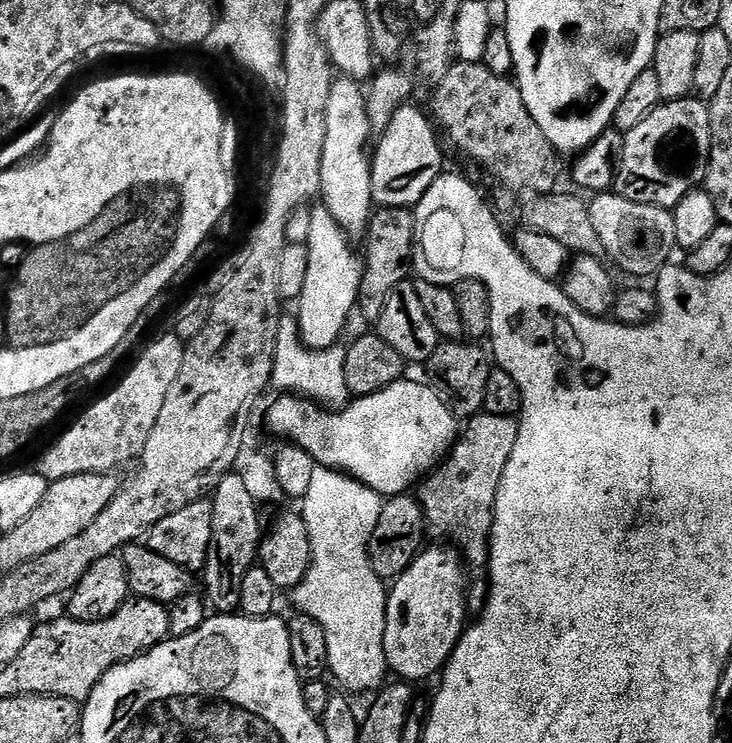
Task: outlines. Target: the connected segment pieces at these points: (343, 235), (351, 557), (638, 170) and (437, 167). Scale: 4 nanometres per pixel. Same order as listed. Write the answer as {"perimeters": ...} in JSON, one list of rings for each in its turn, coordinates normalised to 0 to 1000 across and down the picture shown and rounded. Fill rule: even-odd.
{"perimeters":[[[[433,277],[421,291],[423,315],[421,341],[423,358],[418,363],[418,385],[407,405],[410,421],[402,425],[410,439],[410,456],[421,468],[452,468],[470,447],[475,424],[484,420],[492,402],[492,376],[497,367],[493,346],[481,341],[478,319],[451,288],[448,280]]],[[[432,627],[423,647],[423,657],[413,672],[415,681],[414,715],[418,717],[418,736],[423,744],[421,767],[408,786],[398,798],[399,808],[406,813],[414,828],[434,837],[444,851],[447,903],[477,933],[503,931],[518,927],[526,919],[525,904],[531,903],[525,879],[525,855],[527,853],[527,816],[530,798],[526,782],[511,773],[508,758],[503,754],[503,731],[511,719],[511,708],[516,708],[519,688],[525,673],[515,662],[482,646],[467,635],[452,630]]],[[[936,132],[904,137],[866,175],[851,179],[852,195],[847,218],[842,222],[839,257],[861,272],[877,272],[888,277],[919,281],[937,261],[952,257],[967,233],[967,214],[973,201],[973,176],[967,140],[955,132]]],[[[557,137],[538,152],[533,167],[525,178],[518,179],[515,188],[519,190],[514,194],[514,206],[510,203],[505,210],[508,273],[519,280],[561,281],[578,266],[582,256],[593,250],[593,245],[609,226],[607,210],[601,206],[601,194],[596,190],[597,179],[586,157],[579,157],[564,140]]]]}

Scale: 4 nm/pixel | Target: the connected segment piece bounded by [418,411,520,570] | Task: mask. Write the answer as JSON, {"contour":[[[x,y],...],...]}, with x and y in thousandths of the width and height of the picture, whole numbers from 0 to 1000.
{"contour":[[[657,553],[635,571],[639,572],[635,576],[633,572],[617,607],[572,653],[571,672],[579,689],[583,720],[597,721],[601,725],[597,728],[611,729],[624,739],[641,766],[661,767],[667,762],[667,734],[680,654],[686,649],[691,622],[697,622],[702,595],[708,595],[710,568],[697,560],[676,560]]]}

